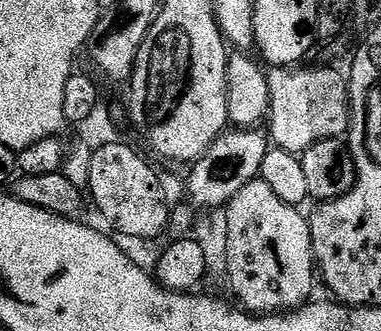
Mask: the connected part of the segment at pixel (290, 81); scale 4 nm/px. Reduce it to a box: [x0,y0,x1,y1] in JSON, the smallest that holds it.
[266,67,350,154]

